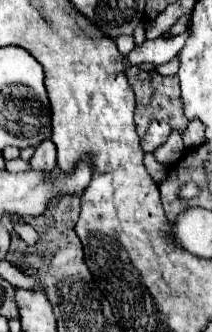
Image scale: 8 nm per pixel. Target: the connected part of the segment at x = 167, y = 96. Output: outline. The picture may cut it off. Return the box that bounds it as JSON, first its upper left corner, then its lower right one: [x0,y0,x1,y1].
[125,67,187,137]

